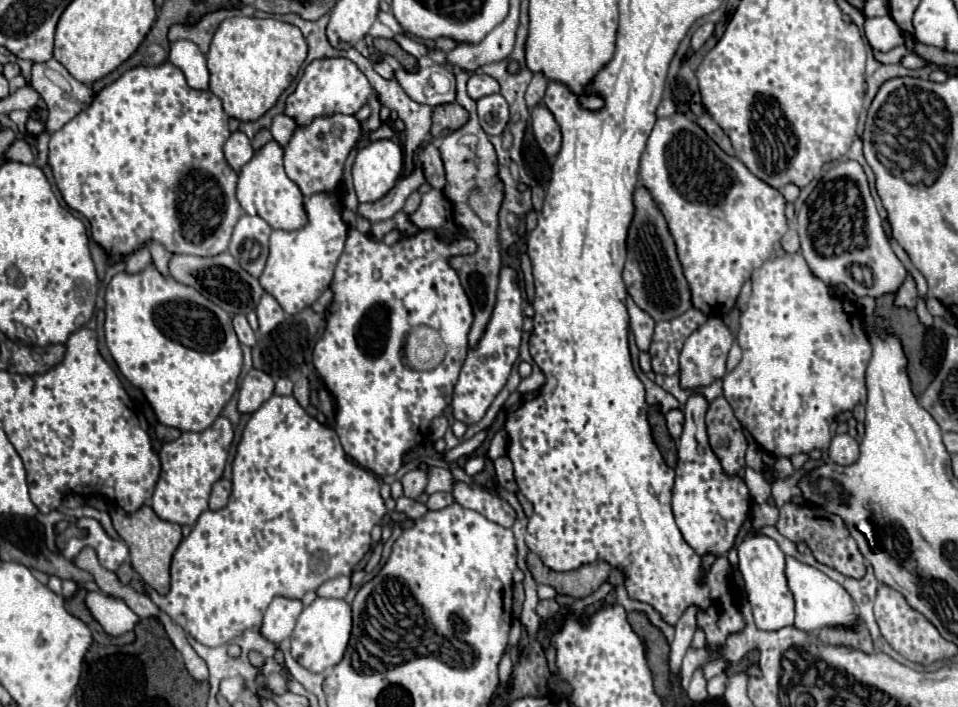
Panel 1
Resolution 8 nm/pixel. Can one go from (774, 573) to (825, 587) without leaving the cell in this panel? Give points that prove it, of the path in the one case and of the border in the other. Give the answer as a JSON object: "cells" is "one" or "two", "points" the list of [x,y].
{"cells":"two","points":[[785,555],[785,573],[788,588],[790,589],[790,592],[792,592],[792,596],[794,597],[794,625]]}

